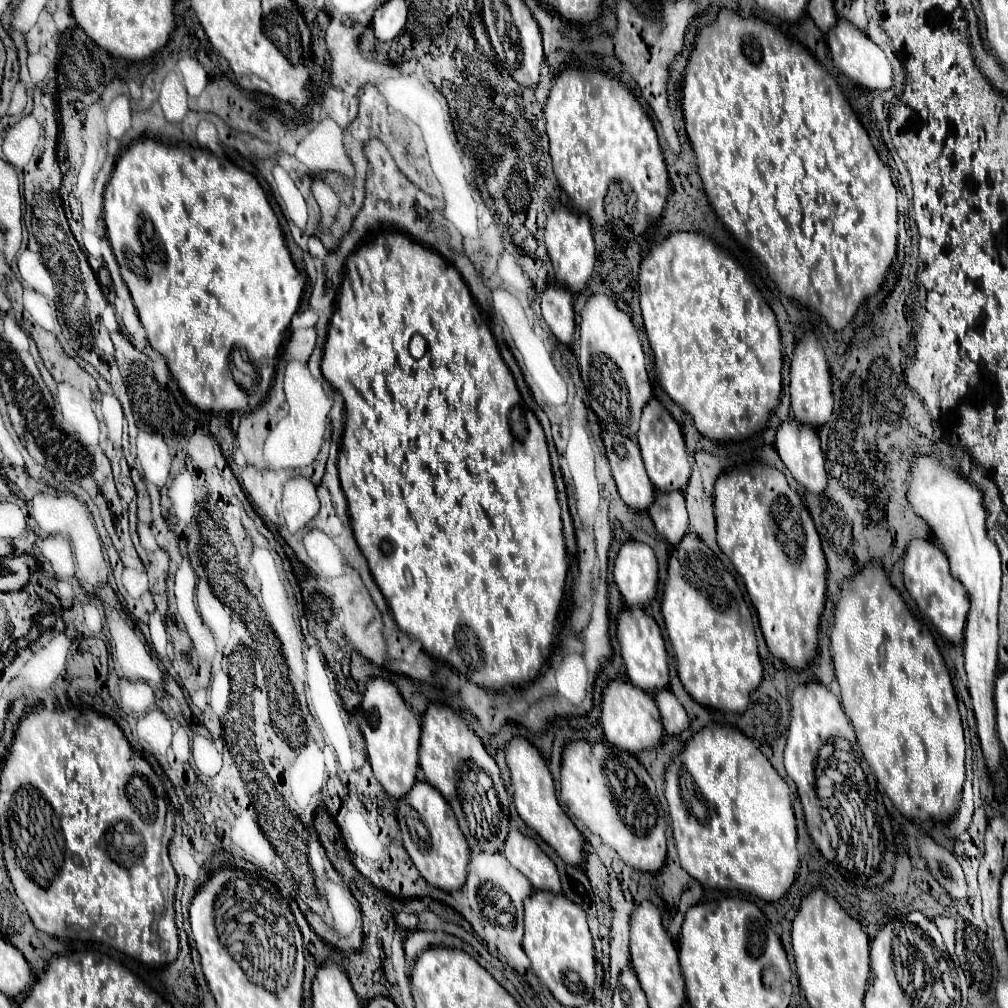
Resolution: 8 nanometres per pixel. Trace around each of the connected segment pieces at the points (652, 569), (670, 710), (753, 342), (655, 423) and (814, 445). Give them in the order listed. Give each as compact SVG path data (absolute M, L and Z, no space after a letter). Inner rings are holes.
M638 541L624 543L616 557L614 579L628 607L646 609L658 589L658 563L654 551Z
M664 689L664 691L656 691L654 695L656 703L658 703L658 709L660 709L660 715L662 715L662 723L664 723L664 729L668 735L680 735L682 731L688 729L688 715L684 711L684 707L680 705L680 701L672 695L670 689Z
M690 231L672 233L646 253L638 285L644 329L654 351L660 385L692 415L698 433L712 441L740 441L762 431L782 395L782 343L772 309L740 263L708 237Z
M650 399L646 403L636 437L638 437L642 459L644 459L644 465L646 465L646 471L648 471L648 477L650 477L652 485L662 493L670 493L670 491L676 491L676 489L684 491L684 487L688 485L688 479L690 479L690 461L688 461L684 437L682 437L680 425L660 405L658 399Z
M794 419L784 421L776 433L776 451L792 477L810 493L822 495L828 483L820 439L814 429Z

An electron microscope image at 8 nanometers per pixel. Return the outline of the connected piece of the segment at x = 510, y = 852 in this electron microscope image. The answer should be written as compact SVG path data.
M510 829L502 853L532 883L534 889L562 893L556 865L532 839L524 837L516 829Z

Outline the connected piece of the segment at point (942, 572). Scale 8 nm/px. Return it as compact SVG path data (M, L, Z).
M912 539L904 557L904 587L916 601L920 613L934 623L936 631L952 645L958 645L964 637L964 623L970 603L962 583L952 577L948 559L938 545L928 539Z

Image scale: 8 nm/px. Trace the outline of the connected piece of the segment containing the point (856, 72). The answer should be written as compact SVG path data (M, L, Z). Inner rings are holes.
M840 19L836 27L832 27L832 31L828 33L828 47L832 53L834 65L856 85L870 91L886 91L892 87L892 67L890 67L888 57L876 43L868 39L866 33L856 29L852 23Z

